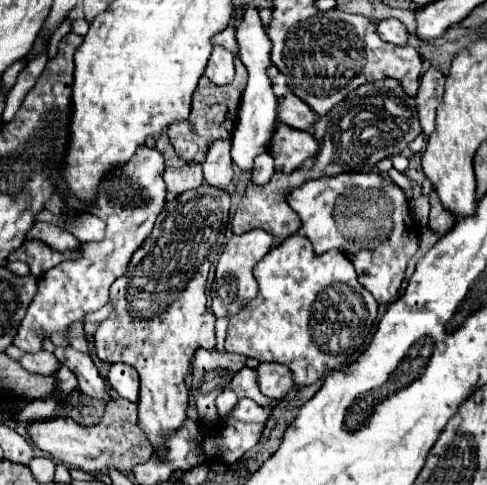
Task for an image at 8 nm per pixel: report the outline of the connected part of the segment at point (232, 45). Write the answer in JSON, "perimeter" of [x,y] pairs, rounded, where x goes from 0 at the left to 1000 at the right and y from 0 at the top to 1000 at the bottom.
{"perimeter":[[[470,52],[462,64],[446,68],[433,85],[437,85],[437,93],[454,93],[454,97],[462,97],[462,101],[470,101],[470,105],[487,105],[487,89],[483,89],[483,56],[478,56],[478,52]]]}

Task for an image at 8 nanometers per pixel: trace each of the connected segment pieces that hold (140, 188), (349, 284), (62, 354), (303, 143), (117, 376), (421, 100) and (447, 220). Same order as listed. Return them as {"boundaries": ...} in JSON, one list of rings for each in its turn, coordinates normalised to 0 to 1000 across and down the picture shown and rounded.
{"boundaries":[[[[290,303],[261,340],[228,353],[207,377],[199,414],[183,427],[183,439],[207,447],[220,460],[216,493],[199,501],[170,501],[166,534],[133,538],[101,555],[80,571],[80,596],[60,629],[51,658],[27,711],[51,728],[76,728],[88,720],[88,699],[105,687],[138,687],[150,666],[170,666],[175,654],[224,625],[224,592],[248,571],[269,538],[269,526],[298,489],[310,480],[322,443],[339,423],[335,377],[335,324],[326,311]]],[[[606,480],[565,505],[552,526],[528,542],[520,563],[532,584],[532,608],[507,625],[491,649],[474,654],[462,699],[466,724],[520,736],[532,748],[581,748],[598,761],[610,794],[643,794],[667,769],[700,761],[729,728],[745,728],[758,711],[778,629],[733,579],[725,542],[708,522],[684,513],[663,526],[647,526],[634,493],[622,480]]],[[[146,715],[142,720],[117,720],[113,732],[117,732],[117,740],[129,740],[129,748],[146,765],[154,765],[158,786],[162,786],[162,802],[175,814],[183,814],[191,823],[232,823],[224,814],[224,806],[220,806],[216,781],[203,773],[199,753],[183,732],[162,728],[162,724],[146,720]]],[[[577,249],[565,262],[552,315],[565,328],[565,353],[569,357],[602,357],[622,340],[626,328],[651,320],[655,295],[643,287],[634,270],[614,270],[593,258],[581,258]]],[[[236,748],[224,761],[220,773],[228,798],[257,823],[265,827],[281,827],[281,810],[285,810],[285,777],[281,765],[273,765],[273,757],[257,753],[257,748]]],[[[881,138],[864,159],[860,192],[852,204],[873,278],[885,278],[885,270],[893,266],[893,229],[906,212],[910,184],[914,184],[914,155],[897,138]]],[[[893,394],[881,402],[881,414],[885,414],[885,439],[881,439],[881,472],[897,485],[914,485],[922,472],[930,472],[934,456],[930,456],[930,443],[918,439],[910,427],[906,427],[906,414],[901,406],[893,402]]]]}

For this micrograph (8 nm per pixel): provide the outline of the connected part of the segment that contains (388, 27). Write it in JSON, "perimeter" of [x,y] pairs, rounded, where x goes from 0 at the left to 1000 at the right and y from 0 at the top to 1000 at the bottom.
{"perimeter":[[[782,39],[774,47],[774,68],[782,72],[782,80],[807,89],[807,93],[832,93],[840,80],[840,68],[832,60],[832,52],[815,39]]]}

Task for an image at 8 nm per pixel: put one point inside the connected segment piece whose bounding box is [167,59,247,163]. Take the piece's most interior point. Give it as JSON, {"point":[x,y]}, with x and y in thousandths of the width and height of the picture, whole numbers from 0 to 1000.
{"point":[441,223]}

